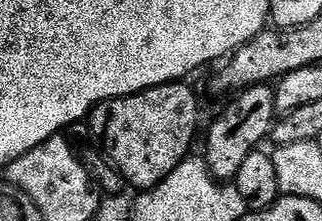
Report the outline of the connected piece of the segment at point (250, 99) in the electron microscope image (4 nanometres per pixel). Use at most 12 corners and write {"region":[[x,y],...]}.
{"region":[[247,87],[211,123],[205,158],[234,180],[277,122],[275,88]]}

